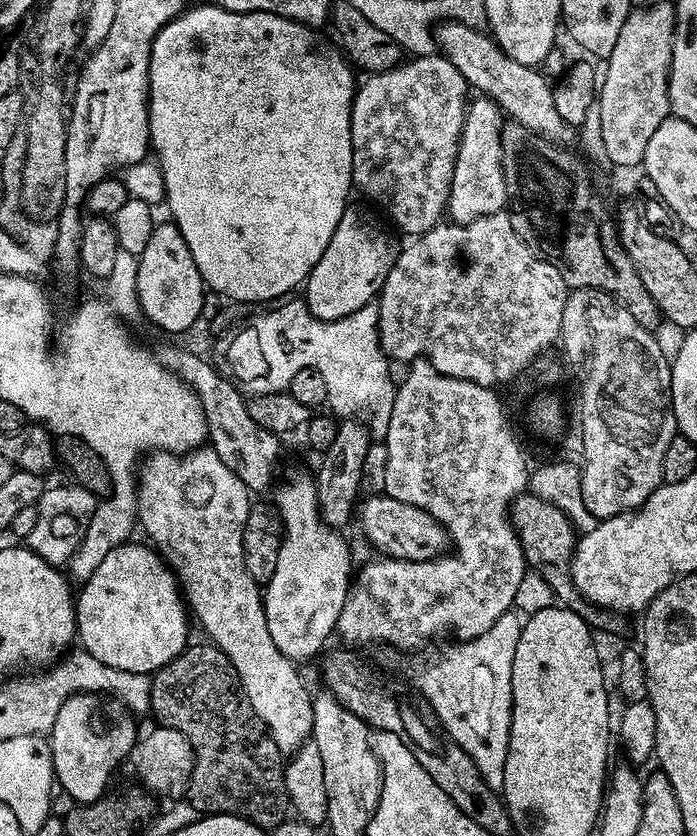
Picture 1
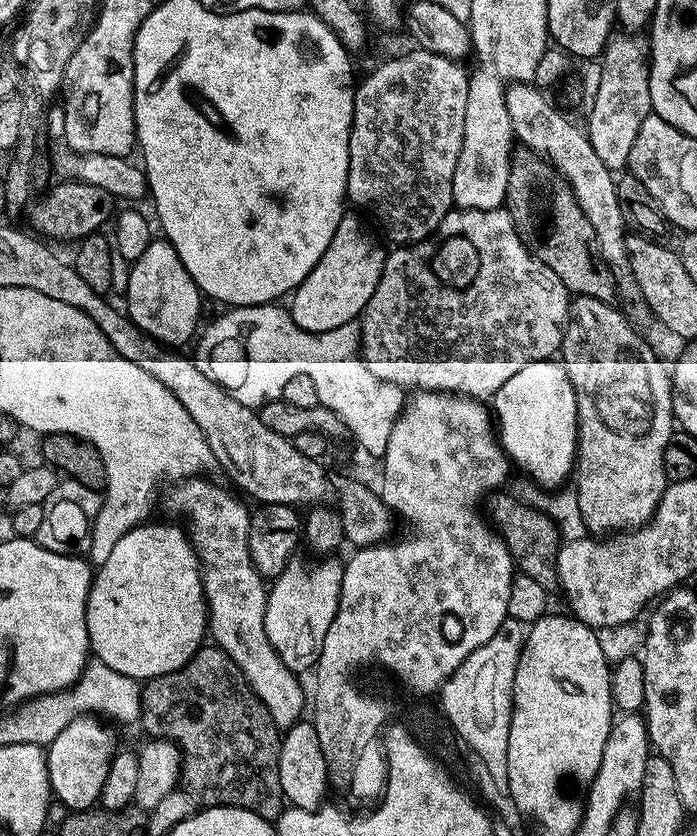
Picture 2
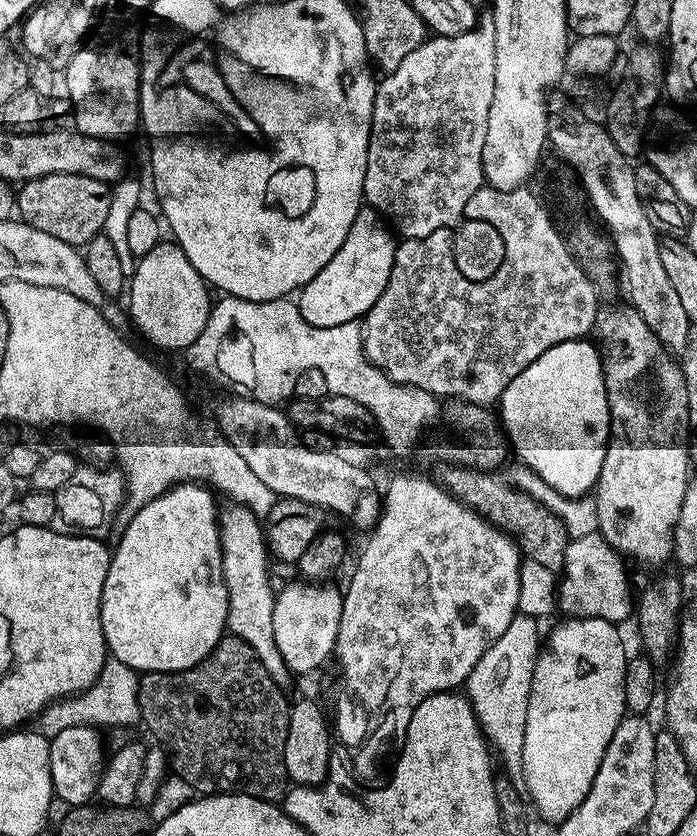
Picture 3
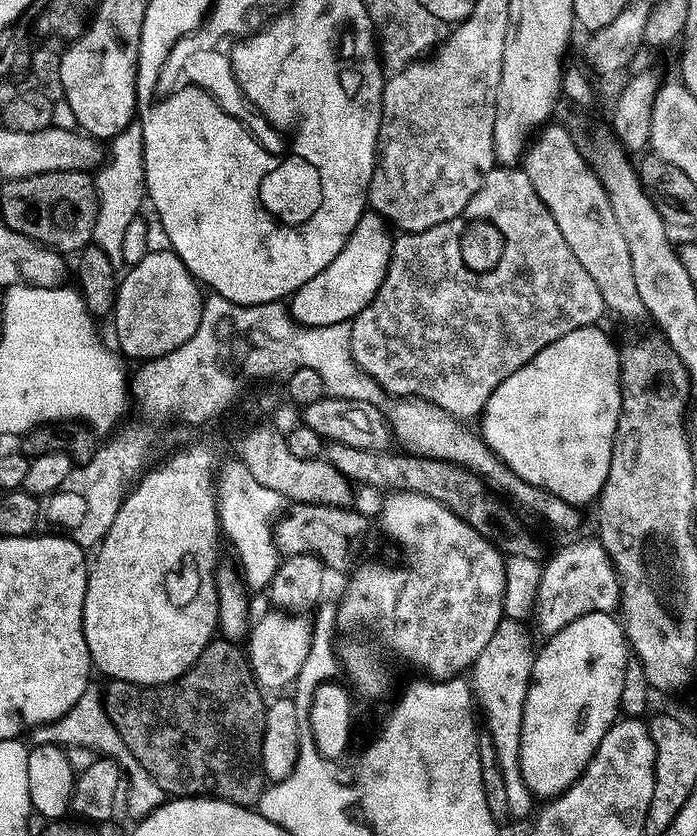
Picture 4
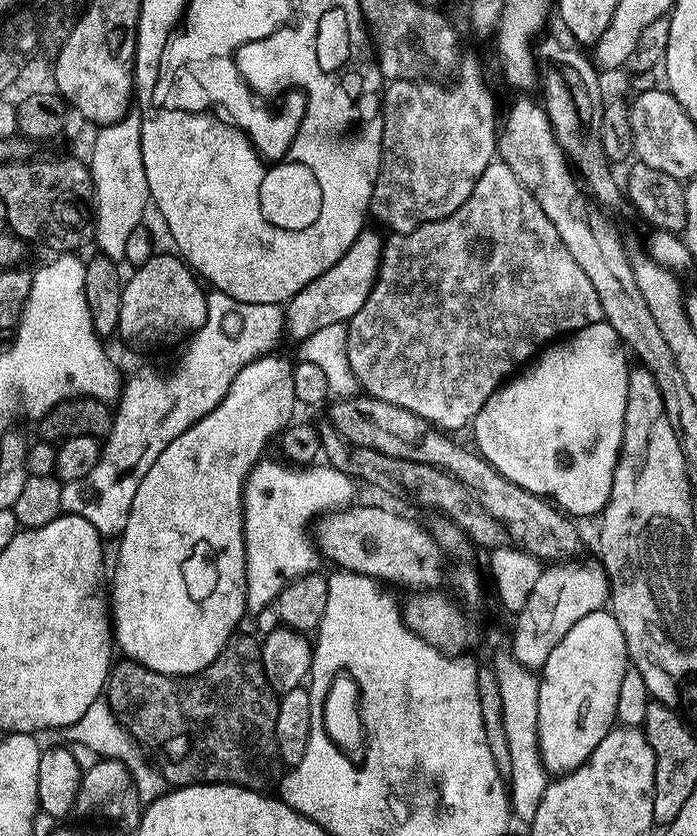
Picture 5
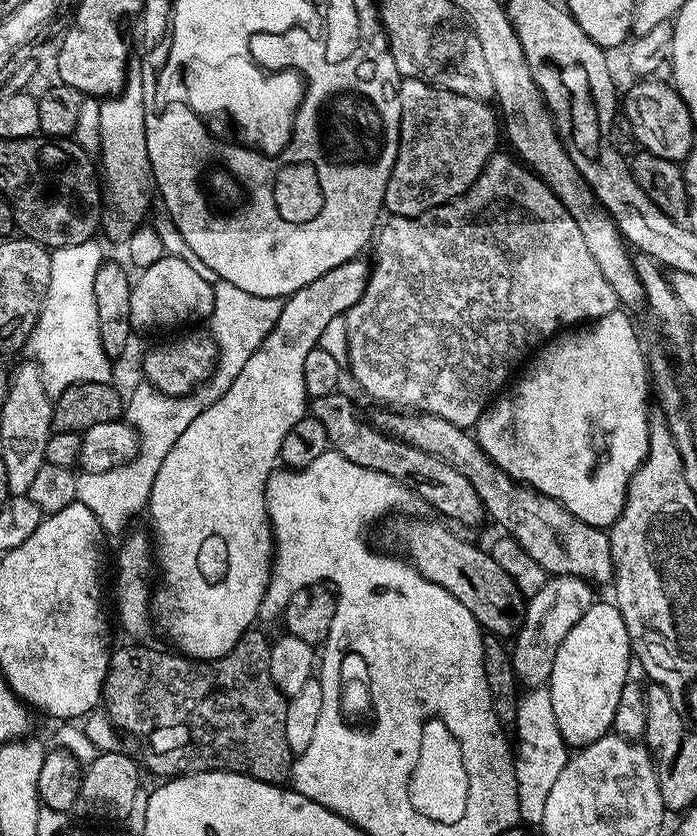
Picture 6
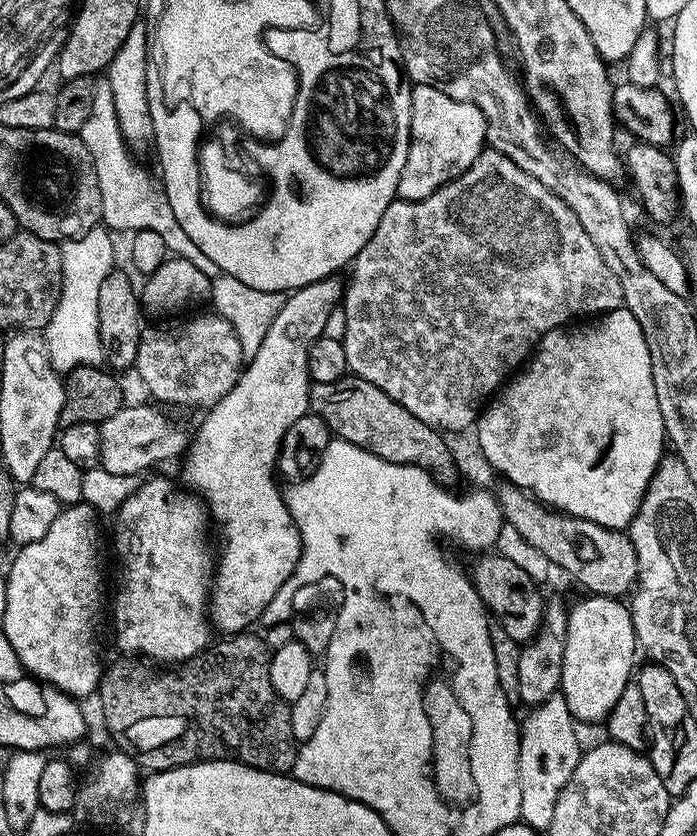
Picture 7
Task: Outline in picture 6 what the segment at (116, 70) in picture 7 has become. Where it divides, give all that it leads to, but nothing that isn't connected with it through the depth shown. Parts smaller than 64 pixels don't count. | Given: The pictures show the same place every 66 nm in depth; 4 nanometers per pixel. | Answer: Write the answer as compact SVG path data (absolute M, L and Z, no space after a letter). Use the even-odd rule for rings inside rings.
M136 62L129 63L124 88L116 96L105 99L100 106L100 151L98 164L106 185L106 202L114 208L112 217L105 219L103 231L127 238L145 218L148 199L154 196L152 167L146 150L146 114L143 106L143 70Z

